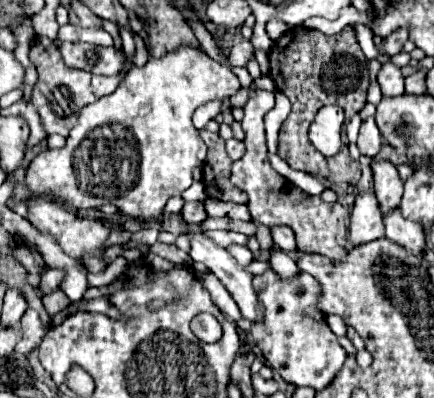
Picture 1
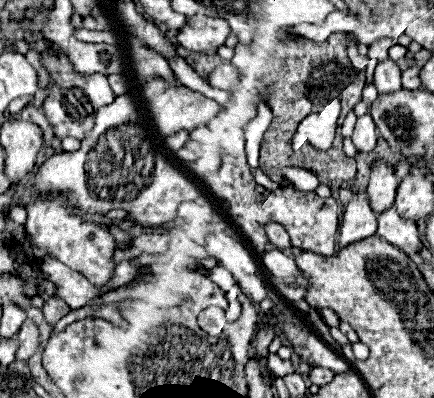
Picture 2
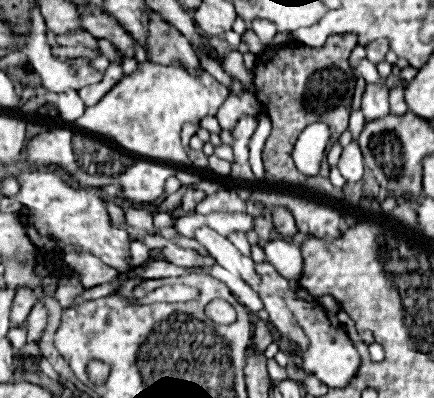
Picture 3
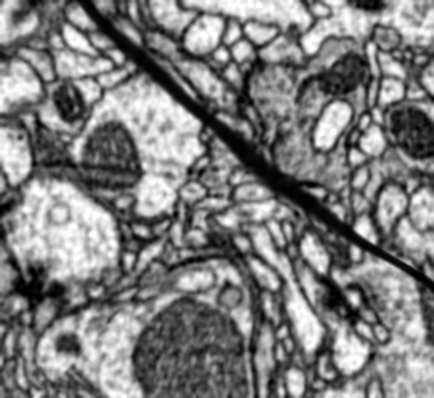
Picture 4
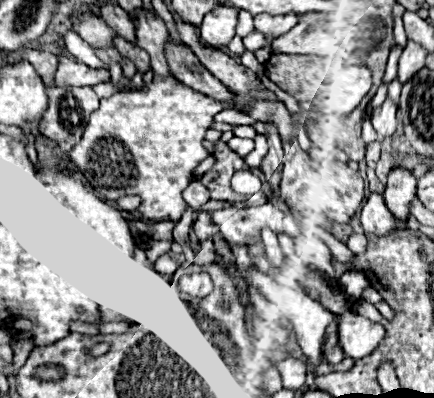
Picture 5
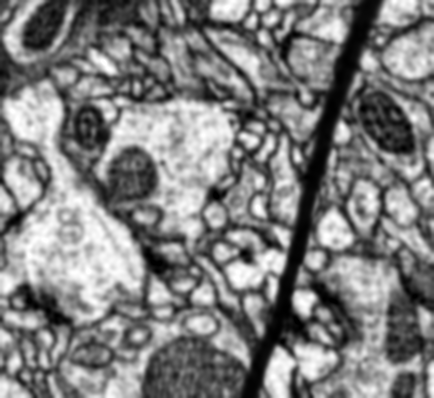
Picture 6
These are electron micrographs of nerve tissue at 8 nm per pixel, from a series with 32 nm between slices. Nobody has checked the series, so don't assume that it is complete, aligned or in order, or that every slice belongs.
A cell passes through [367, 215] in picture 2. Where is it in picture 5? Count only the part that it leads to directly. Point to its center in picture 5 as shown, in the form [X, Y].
[377, 219]

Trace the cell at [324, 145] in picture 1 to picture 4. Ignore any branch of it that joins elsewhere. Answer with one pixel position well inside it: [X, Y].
[336, 117]

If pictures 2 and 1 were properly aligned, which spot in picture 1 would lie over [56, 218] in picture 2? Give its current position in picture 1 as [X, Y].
[54, 210]

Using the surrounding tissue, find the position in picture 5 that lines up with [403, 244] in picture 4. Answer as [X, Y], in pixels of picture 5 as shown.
[416, 220]

